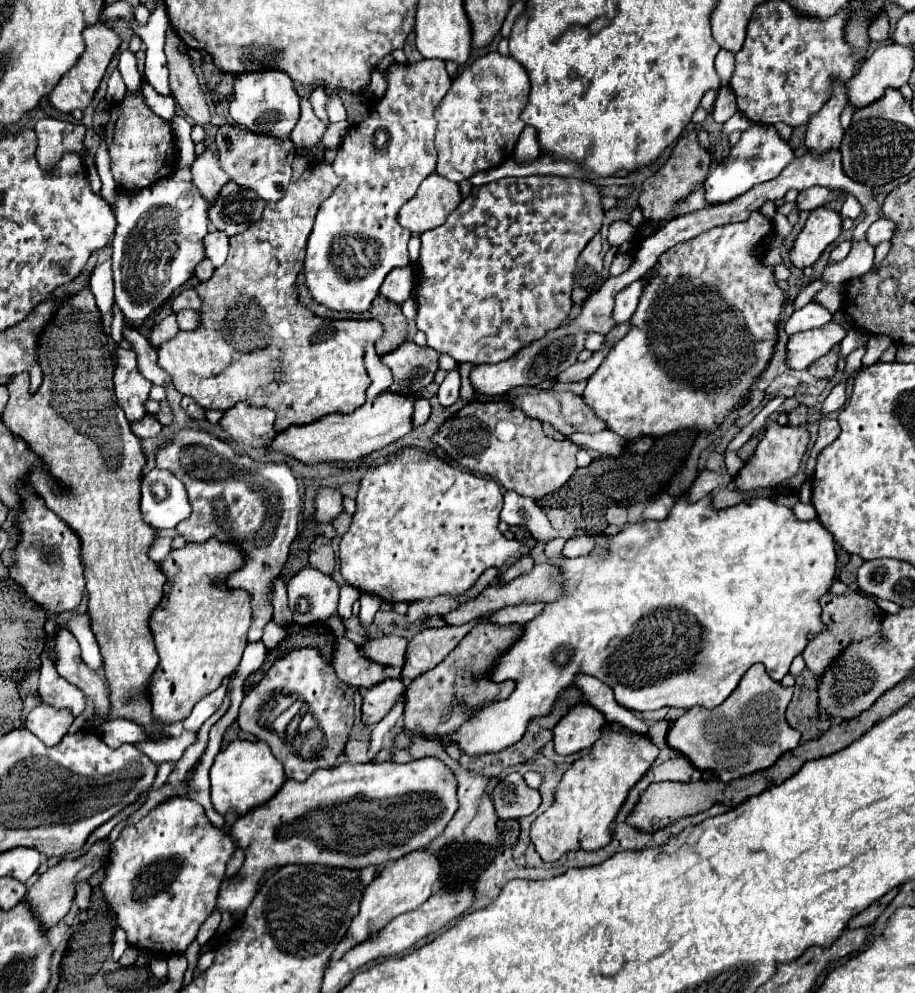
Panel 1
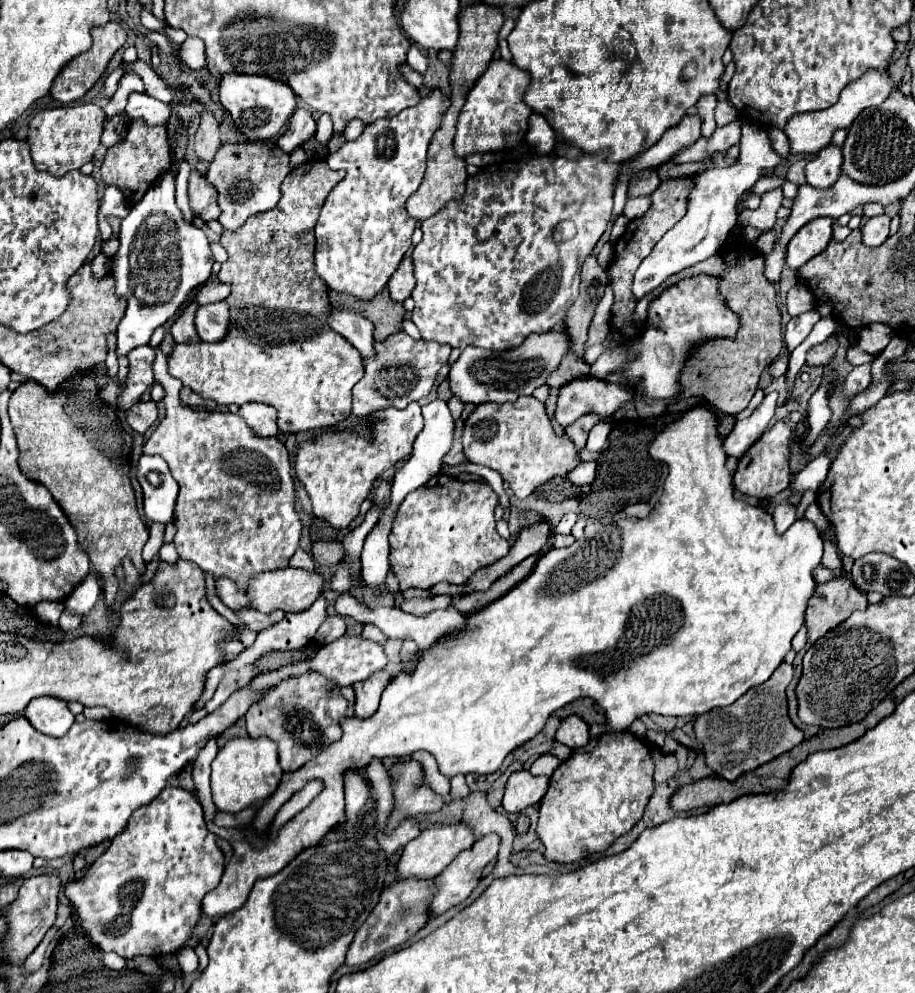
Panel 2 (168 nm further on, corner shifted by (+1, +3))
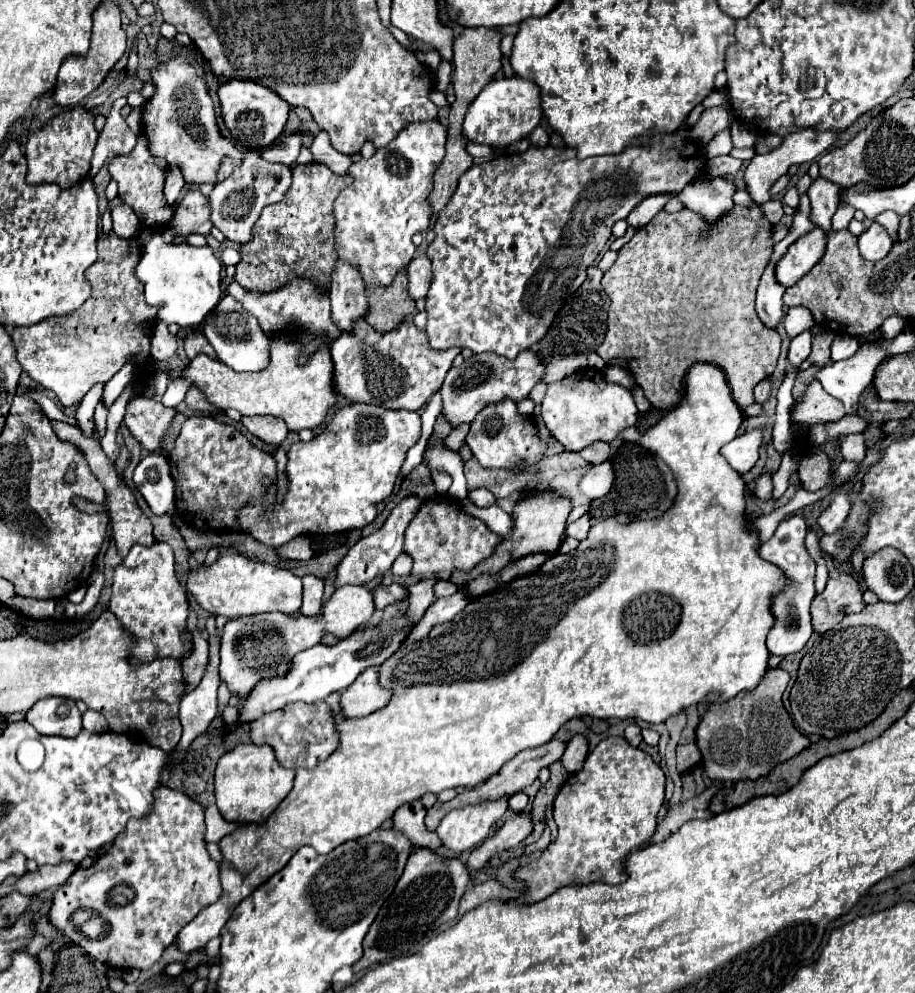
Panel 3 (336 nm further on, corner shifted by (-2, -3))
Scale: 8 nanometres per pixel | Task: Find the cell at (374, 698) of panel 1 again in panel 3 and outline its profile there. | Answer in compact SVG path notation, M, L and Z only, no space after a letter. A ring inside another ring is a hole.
M377 668L363 670L357 680L341 694L341 716L361 718L377 712L389 700L389 692L377 682Z

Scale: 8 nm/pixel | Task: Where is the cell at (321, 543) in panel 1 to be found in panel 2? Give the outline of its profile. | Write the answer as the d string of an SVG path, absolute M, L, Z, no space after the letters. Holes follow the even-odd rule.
M316 542L316 564L334 566L344 558L340 542Z

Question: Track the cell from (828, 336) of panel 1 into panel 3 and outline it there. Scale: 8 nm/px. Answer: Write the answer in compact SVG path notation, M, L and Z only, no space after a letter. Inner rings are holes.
M763 380L763 382L759 382L759 384L755 386L755 390L753 390L753 398L755 398L757 404L765 402L765 400L769 398L769 394L771 394L771 380Z

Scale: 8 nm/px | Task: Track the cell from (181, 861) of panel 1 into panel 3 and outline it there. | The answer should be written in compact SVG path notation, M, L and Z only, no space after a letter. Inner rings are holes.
M159 786L153 792L153 798L155 802L151 812L145 818L129 822L127 828L115 838L113 846L101 854L95 864L89 868L77 868L75 874L57 888L49 908L49 922L57 930L61 930L73 944L81 946L89 956L119 970L151 968L161 958L161 952L175 942L181 928L221 896L219 866L209 858L203 840L203 806L167 786ZM77 910L91 910L105 920L105 928L99 938L91 940L77 928L73 922L73 914Z

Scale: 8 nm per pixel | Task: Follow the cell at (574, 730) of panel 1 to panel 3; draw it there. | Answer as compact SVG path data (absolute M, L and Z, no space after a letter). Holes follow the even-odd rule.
M573 736L569 742L567 742L567 750L565 754L561 756L561 764L571 772L579 772L585 764L585 758L587 758L587 740L583 736Z

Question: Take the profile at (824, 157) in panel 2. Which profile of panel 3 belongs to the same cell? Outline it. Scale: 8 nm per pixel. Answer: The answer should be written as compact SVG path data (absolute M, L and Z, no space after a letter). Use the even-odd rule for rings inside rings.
M817 178L811 188L807 190L809 198L811 198L811 222L815 226L819 226L823 232L829 232L831 230L831 218L837 210L837 204L839 204L839 188L825 180L825 178Z

